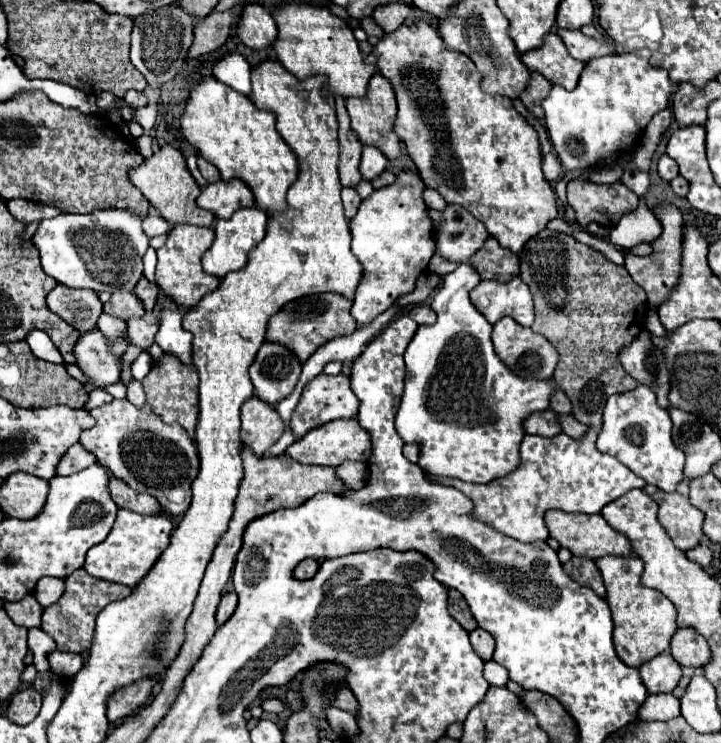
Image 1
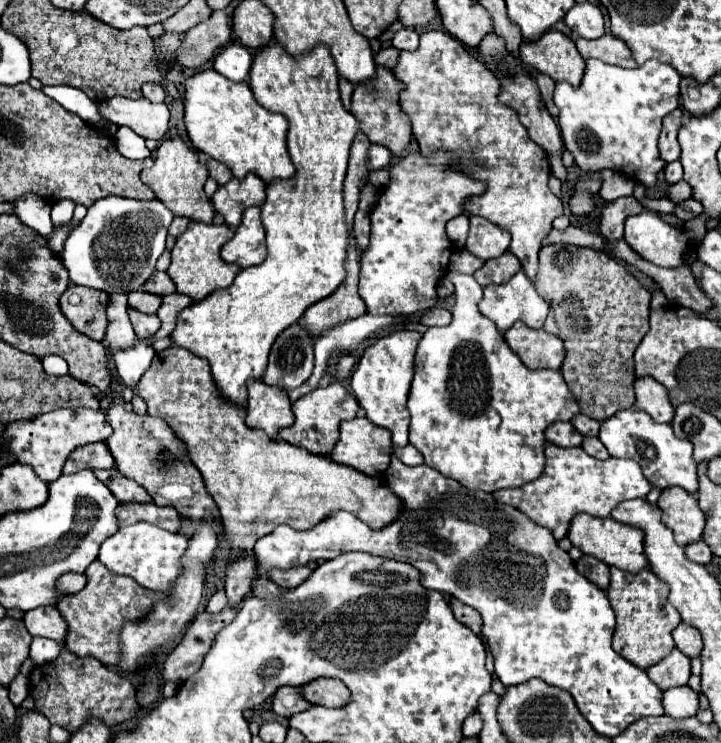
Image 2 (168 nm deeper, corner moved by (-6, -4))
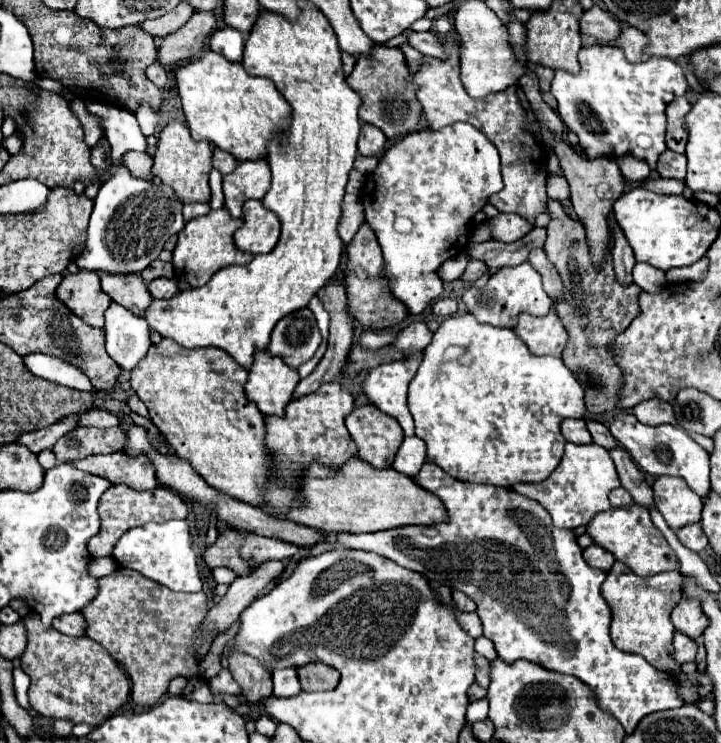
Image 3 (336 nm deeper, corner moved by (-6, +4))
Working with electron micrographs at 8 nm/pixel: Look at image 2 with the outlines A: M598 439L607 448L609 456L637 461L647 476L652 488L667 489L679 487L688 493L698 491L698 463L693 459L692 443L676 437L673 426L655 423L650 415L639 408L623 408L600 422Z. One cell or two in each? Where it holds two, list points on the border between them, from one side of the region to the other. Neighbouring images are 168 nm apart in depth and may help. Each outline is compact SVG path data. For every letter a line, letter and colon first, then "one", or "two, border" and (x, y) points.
A: one

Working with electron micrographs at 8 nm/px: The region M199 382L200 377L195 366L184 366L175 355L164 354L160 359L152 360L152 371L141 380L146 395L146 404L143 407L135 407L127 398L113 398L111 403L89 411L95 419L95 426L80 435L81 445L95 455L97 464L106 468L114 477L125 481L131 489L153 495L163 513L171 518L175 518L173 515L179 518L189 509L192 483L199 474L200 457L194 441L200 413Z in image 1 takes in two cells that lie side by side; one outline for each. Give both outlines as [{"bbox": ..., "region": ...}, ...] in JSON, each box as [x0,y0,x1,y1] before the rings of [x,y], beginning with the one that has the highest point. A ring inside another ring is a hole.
[{"bbox":[141,354,200,438],"region":[[[164,354],[160,359],[152,360],[152,371],[141,380],[153,413],[165,423],[179,423],[187,434],[195,438],[200,407],[198,402],[198,388],[200,377],[195,366],[184,366],[180,359],[172,354]]]},{"bbox":[80,399,200,518],"region":[[[115,399],[111,403],[91,409],[89,413],[95,419],[95,426],[92,429],[83,431],[80,435],[80,442],[83,447],[91,451],[97,458],[97,464],[106,468],[114,477],[127,483],[128,487],[137,492],[150,493],[157,499],[165,515],[179,518],[184,514],[192,500],[192,483],[199,474],[200,457],[194,438],[187,434],[187,431],[179,423],[167,424],[153,413],[149,404],[143,407],[135,407],[125,399]]]}]

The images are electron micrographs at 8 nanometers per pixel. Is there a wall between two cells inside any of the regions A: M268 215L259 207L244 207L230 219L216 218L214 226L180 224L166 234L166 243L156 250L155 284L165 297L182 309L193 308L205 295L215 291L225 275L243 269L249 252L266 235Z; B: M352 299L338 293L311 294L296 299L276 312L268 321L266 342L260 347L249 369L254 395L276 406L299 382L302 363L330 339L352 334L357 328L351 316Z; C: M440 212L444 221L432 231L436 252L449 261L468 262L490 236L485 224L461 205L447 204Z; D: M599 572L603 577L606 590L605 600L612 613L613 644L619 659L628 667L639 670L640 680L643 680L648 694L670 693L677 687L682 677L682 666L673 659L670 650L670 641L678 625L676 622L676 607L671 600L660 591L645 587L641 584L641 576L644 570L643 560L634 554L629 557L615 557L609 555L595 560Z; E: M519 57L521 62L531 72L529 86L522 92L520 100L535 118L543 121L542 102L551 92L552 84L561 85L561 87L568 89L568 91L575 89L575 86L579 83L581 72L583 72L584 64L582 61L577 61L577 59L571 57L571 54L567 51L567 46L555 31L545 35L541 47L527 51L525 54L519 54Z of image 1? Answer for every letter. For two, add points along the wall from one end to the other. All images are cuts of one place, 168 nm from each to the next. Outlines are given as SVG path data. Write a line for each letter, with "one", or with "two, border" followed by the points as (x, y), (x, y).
A: two, border (213, 227), (214, 238), (201, 256), (201, 265), (206, 271), (220, 279)
B: two, border (266, 342), (274, 341), (281, 343), (301, 363)
C: one
D: two, border (668, 651), (660, 652), (637, 668)
E: two, border (531, 72), (540, 72), (552, 83)

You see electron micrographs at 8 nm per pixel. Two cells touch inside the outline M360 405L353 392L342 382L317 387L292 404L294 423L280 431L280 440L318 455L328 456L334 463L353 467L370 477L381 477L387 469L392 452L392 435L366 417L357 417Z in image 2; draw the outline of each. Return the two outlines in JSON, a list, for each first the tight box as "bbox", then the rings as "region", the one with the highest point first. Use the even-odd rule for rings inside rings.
[{"bbox":[280,380,360,456],"region":[[[335,380],[327,387],[317,387],[292,404],[294,423],[280,431],[280,440],[305,449],[309,453],[326,456],[339,440],[340,423],[355,419],[359,409],[360,405],[353,392],[346,389],[342,382]]]},{"bbox":[327,417,392,477],"region":[[[355,417],[352,420],[344,420],[340,423],[339,440],[335,443],[327,456],[334,463],[353,467],[370,477],[381,477],[387,469],[392,452],[392,435],[388,429],[379,427],[366,417]]]}]

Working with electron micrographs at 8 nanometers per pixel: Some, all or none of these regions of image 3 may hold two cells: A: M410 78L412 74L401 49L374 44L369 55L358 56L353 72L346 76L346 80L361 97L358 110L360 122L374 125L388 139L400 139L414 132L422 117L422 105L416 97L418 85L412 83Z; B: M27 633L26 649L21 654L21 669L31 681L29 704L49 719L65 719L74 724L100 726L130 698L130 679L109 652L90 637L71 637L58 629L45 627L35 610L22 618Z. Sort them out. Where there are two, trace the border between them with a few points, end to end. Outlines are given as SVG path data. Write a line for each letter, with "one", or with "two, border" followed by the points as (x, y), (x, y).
A: one
B: one

